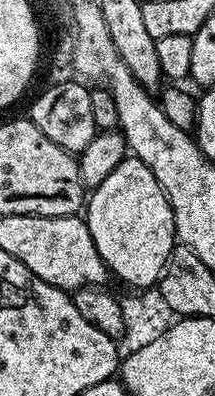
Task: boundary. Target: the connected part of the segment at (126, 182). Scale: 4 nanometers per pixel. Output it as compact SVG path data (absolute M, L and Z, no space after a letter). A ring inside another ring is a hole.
M126 157L104 179L104 184L93 187L89 191L88 201L84 206L84 221L92 240L96 244L96 252L104 260L107 271L114 274L122 282L134 286L130 288L150 288L162 277L162 270L170 259L170 254L176 245L174 233L174 213L166 193L160 188L156 176L138 158Z

